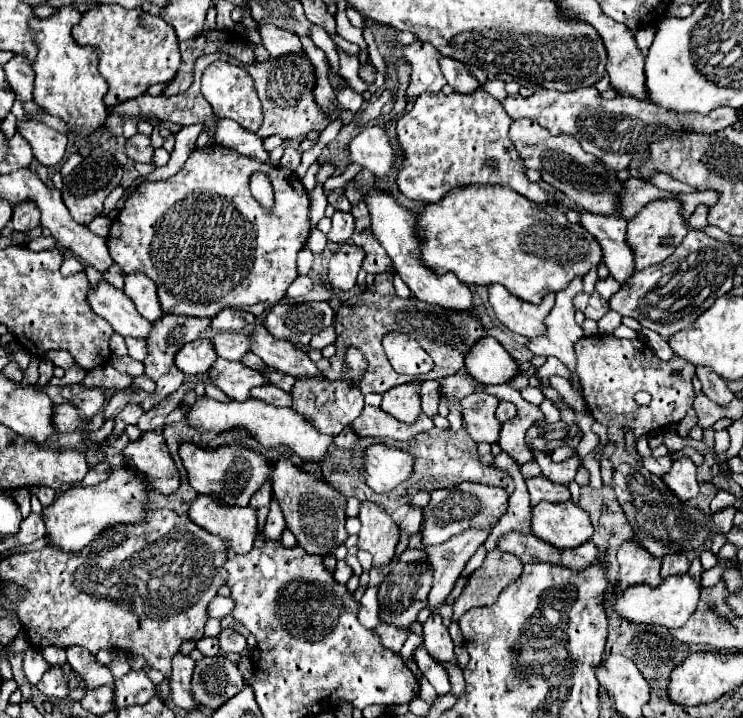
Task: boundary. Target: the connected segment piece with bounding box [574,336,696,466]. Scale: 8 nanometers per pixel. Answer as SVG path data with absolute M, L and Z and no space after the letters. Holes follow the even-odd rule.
M588 336L574 346L578 356L578 378L582 378L584 400L590 414L604 426L608 426L608 438L618 444L612 456L612 464L622 462L638 466L638 454L628 454L624 448L624 432L630 430L640 438L642 434L652 434L666 428L672 422L680 422L692 408L696 398L692 388L694 366L686 360L674 356L672 360L660 360L644 342L640 340L618 340L614 336ZM646 390L652 400L648 406L638 406L634 394Z

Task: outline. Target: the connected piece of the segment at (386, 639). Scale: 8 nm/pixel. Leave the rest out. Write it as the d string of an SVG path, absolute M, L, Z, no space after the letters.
M378 624L374 630L376 630L376 634L380 636L382 644L384 644L386 648L390 648L392 652L400 652L400 648L404 646L406 636L408 636L408 632L406 632L404 628L396 628L396 626L392 626L392 624Z

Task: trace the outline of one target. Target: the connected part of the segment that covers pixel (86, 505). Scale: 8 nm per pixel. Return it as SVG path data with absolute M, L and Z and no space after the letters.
M110 468L106 482L90 488L70 488L66 492L60 492L54 502L42 510L46 526L44 538L50 546L60 548L62 552L80 552L96 534L108 526L120 522L142 522L146 518L146 490L146 480L132 468Z

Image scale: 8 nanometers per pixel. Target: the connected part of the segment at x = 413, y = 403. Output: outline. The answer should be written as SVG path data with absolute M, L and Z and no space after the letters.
M420 382L400 384L400 386L382 394L380 408L384 412L392 414L394 418L398 418L400 422L412 424L416 420L416 416L422 412L418 392L420 392Z

